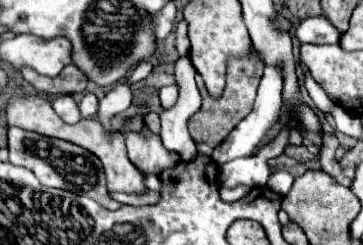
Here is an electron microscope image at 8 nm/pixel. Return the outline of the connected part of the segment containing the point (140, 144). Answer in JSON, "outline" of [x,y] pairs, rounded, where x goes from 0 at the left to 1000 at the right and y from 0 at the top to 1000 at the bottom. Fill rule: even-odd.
{"outline":[[[408,518],[397,543],[353,543],[347,551],[347,600],[358,657],[391,698],[391,706],[424,706],[435,714],[457,682],[479,682],[496,641],[490,624],[457,616],[446,600],[446,576],[435,551],[413,543]]]}

